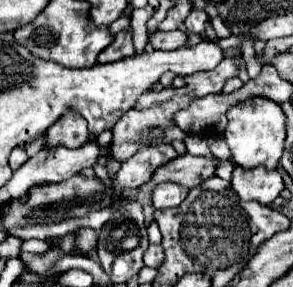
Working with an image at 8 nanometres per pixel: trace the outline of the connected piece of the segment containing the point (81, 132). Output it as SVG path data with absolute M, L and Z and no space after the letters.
M65 112L49 130L47 130L47 144L45 148L53 146L67 146L79 148L87 142L87 122L77 112Z

